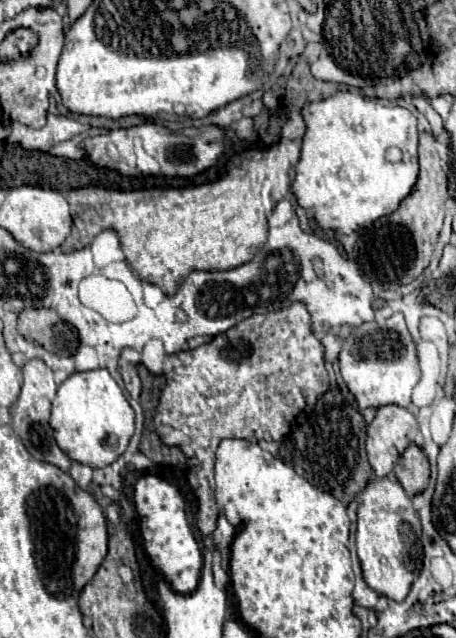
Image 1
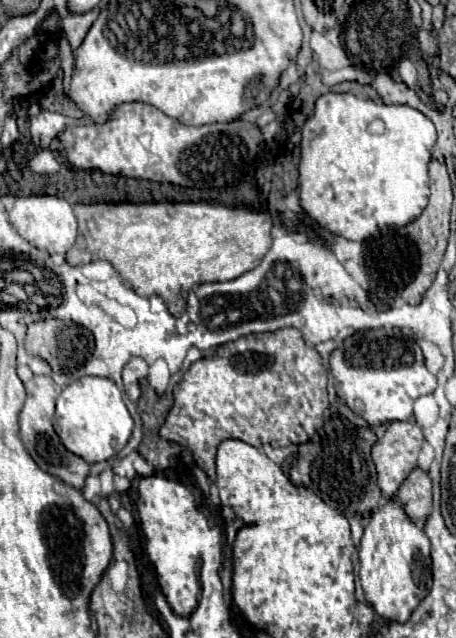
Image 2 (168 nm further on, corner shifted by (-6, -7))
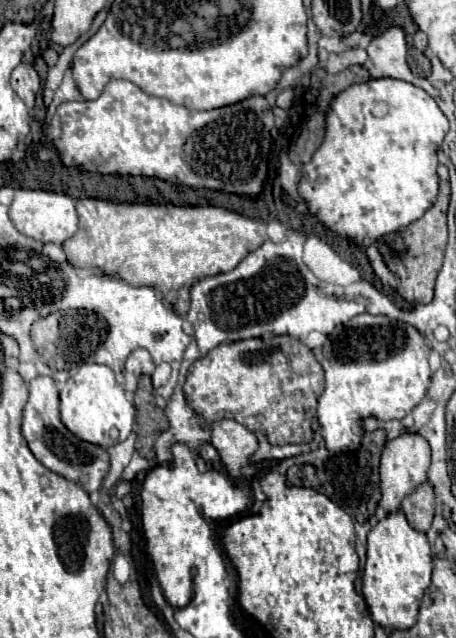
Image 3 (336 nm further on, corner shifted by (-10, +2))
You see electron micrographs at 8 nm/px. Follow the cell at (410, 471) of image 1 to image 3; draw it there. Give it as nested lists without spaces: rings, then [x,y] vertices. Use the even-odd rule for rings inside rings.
[[[422,483],[412,495],[402,501],[402,513],[416,531],[428,531],[434,517],[434,491],[430,483]]]

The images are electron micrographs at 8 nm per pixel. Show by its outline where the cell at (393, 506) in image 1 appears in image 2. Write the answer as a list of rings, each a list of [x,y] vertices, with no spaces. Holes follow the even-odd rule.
[[[388,500],[384,506],[372,512],[370,524],[364,528],[360,542],[360,582],[366,600],[386,620],[406,622],[412,610],[428,594],[432,586],[430,572],[430,540],[404,512],[396,500]]]

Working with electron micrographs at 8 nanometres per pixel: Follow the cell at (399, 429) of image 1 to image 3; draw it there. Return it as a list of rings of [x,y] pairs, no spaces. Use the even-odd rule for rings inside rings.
[[[404,433],[384,445],[382,461],[380,461],[380,489],[382,499],[380,507],[384,507],[386,513],[394,513],[400,509],[400,503],[404,497],[408,497],[416,487],[420,487],[426,481],[426,471],[430,465],[430,445],[428,441],[418,433]]]

